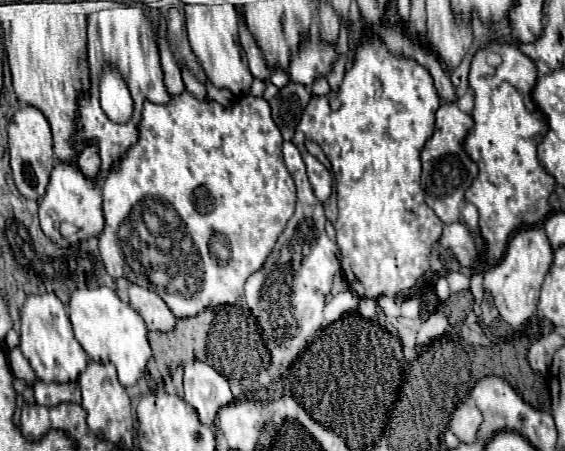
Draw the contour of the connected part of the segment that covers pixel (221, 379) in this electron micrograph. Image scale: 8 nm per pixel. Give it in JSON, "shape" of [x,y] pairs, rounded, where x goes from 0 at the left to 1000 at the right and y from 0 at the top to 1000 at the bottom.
{"shape":[[[352,798],[327,812],[324,851],[327,851],[327,887],[349,909],[352,931],[363,945],[377,945],[384,909],[412,891],[402,838]]]}

